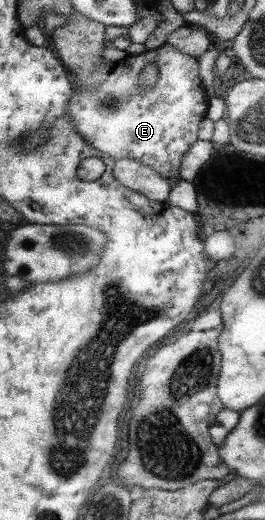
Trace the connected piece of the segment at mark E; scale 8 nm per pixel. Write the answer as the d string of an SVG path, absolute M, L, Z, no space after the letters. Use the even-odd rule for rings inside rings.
M167 42L159 49L146 50L136 56L127 55L125 59L113 64L113 74L100 85L78 85L77 93L68 103L68 114L76 128L89 145L100 149L119 161L125 157L137 159L141 163L157 170L163 177L179 177L182 163L189 150L199 141L201 121L209 111L208 90L203 86L199 73L199 59ZM147 65L159 69L159 80L148 89L140 89L141 73Z

